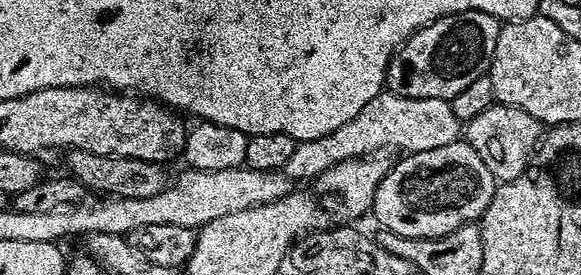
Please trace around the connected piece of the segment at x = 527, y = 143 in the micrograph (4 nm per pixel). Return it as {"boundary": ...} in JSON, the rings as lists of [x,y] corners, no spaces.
{"boundary":[[[494,104],[482,112],[482,116],[474,116],[466,124],[466,140],[482,156],[482,164],[490,168],[497,183],[509,182],[520,178],[528,167],[528,159],[532,157],[542,138],[542,123],[530,112],[522,112],[522,108]]]}

